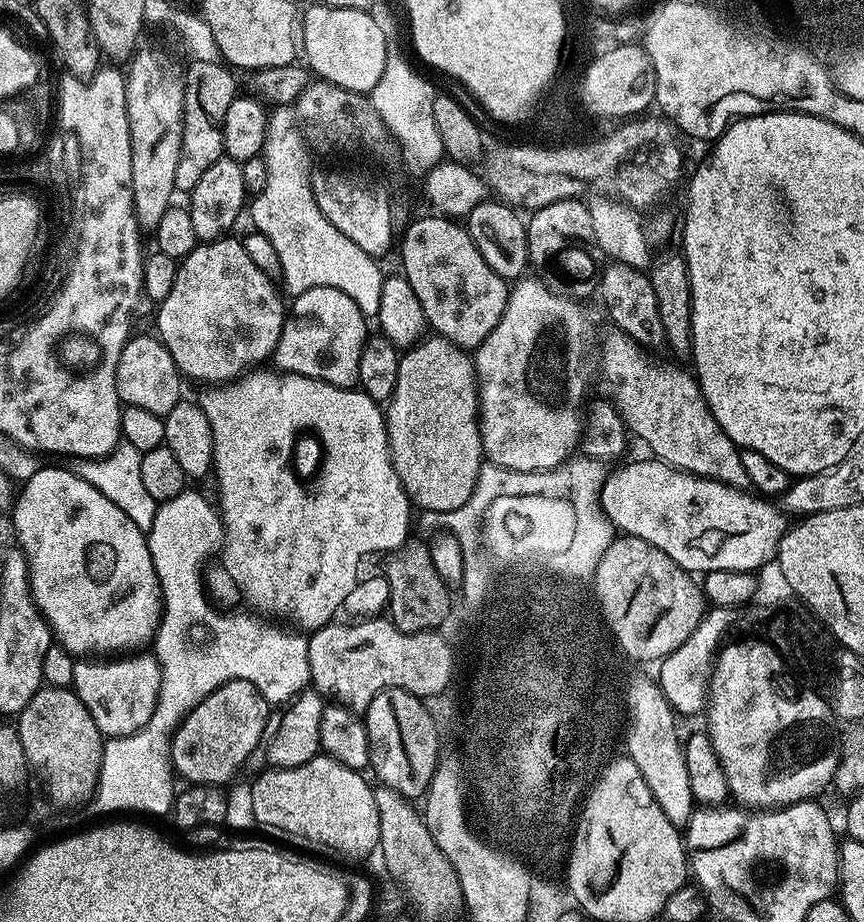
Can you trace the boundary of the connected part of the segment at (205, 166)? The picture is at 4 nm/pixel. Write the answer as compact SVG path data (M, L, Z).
M193 60L184 74L184 129L182 130L182 154L178 158L178 171L174 174L177 193L191 193L192 188L224 155L223 122L230 102L238 95L233 69L217 61Z

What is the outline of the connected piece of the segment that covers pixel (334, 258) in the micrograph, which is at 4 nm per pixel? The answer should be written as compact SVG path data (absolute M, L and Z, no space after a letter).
M277 104L271 109L268 119L268 136L264 140L263 157L268 162L268 181L266 190L251 201L250 212L252 208L252 220L255 231L266 234L270 238L270 246L278 250L278 262L280 263L280 276L284 280L283 287L288 287L287 295L295 298L301 296L306 290L314 286L330 286L334 290L342 290L342 294L350 294L362 310L366 318L375 318L378 314L378 302L382 302L382 282L385 273L380 272L377 257L366 254L366 250L361 250L359 246L354 246L342 230L338 230L318 210L318 202L314 202L314 190L312 189L313 165L308 165L309 141L306 139L306 133L300 123L300 114L292 104Z

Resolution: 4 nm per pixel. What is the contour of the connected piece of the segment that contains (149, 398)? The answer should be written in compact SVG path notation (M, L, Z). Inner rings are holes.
M133 334L129 336L126 346L122 346L122 358L118 358L116 371L118 398L121 405L139 406L165 417L182 399L182 393L180 393L182 377L174 358L170 358L170 350L166 350L159 335L151 335Z

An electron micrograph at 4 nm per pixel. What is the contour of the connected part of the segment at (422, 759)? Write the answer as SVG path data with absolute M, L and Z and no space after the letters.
M383 688L363 713L370 738L371 771L376 771L379 783L416 802L427 792L434 778L436 761L442 755L442 739L435 730L435 718L421 697L401 688Z

